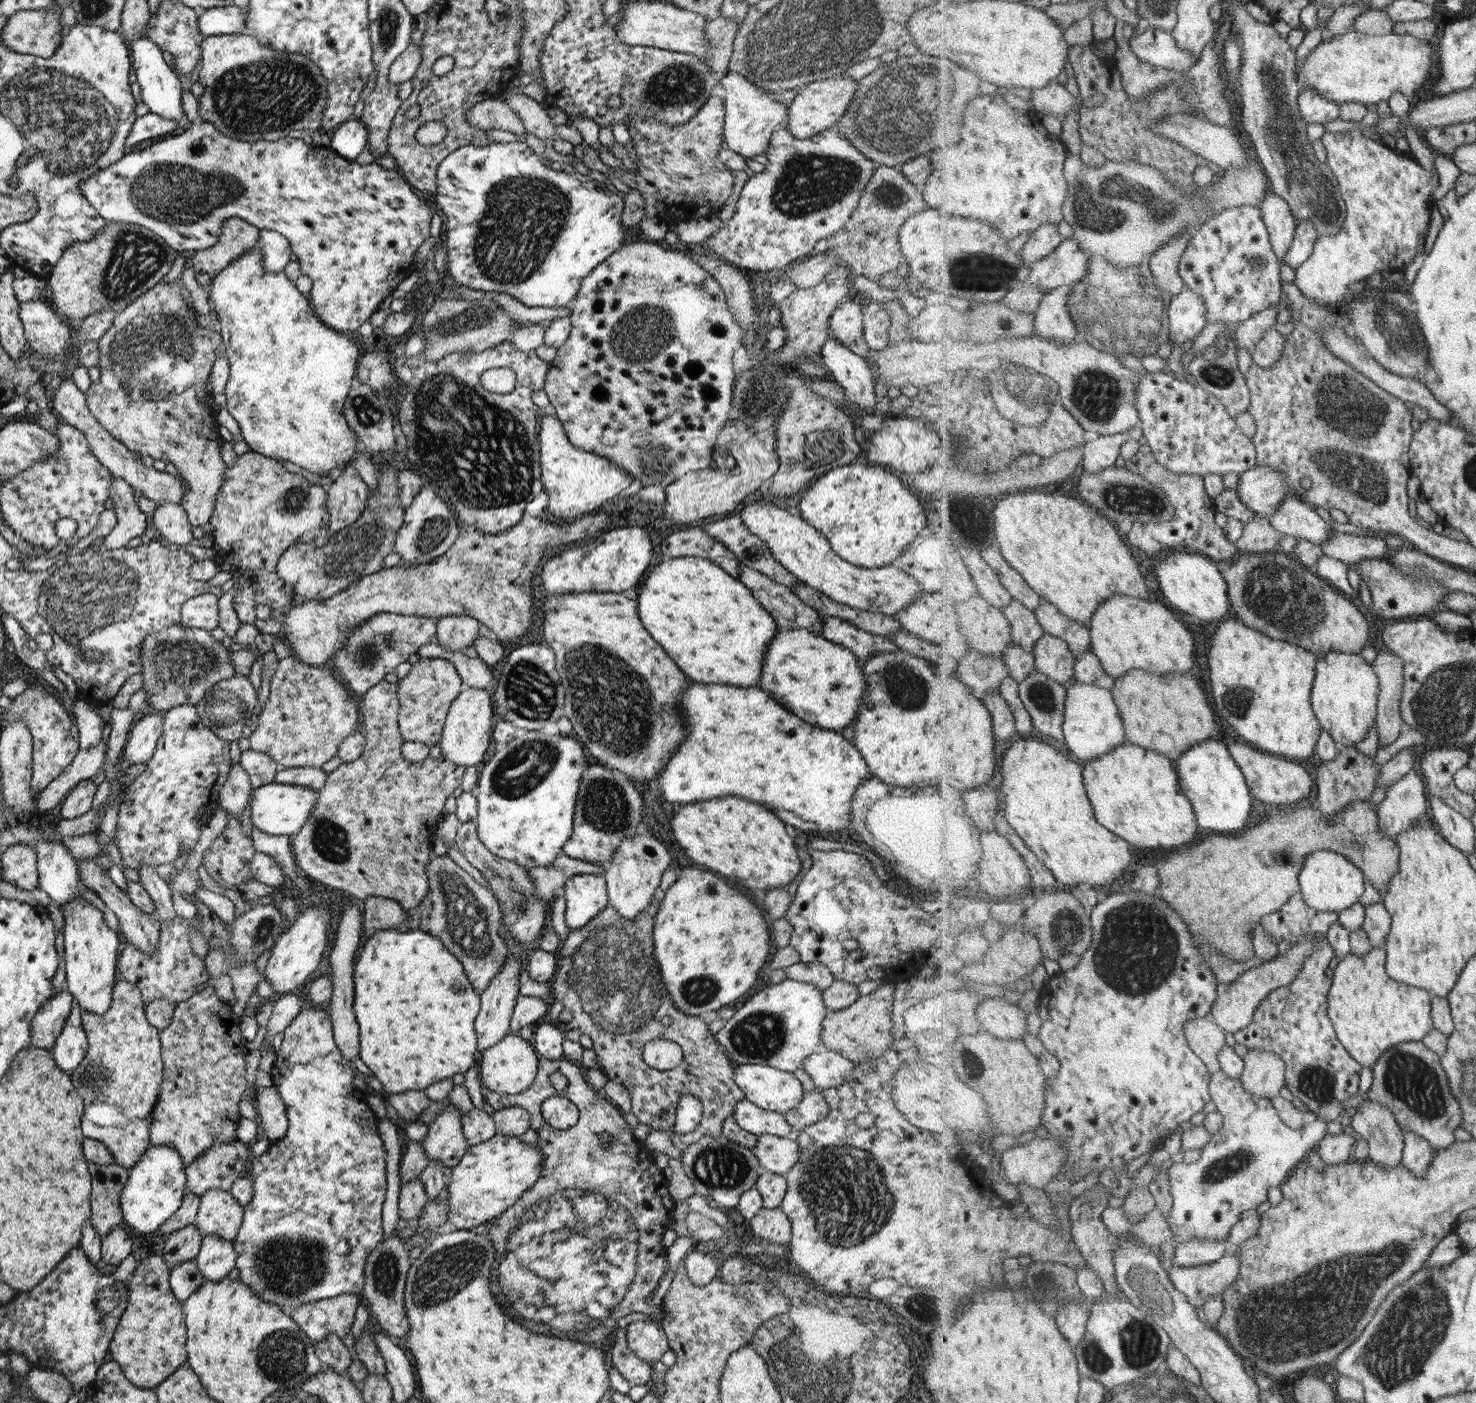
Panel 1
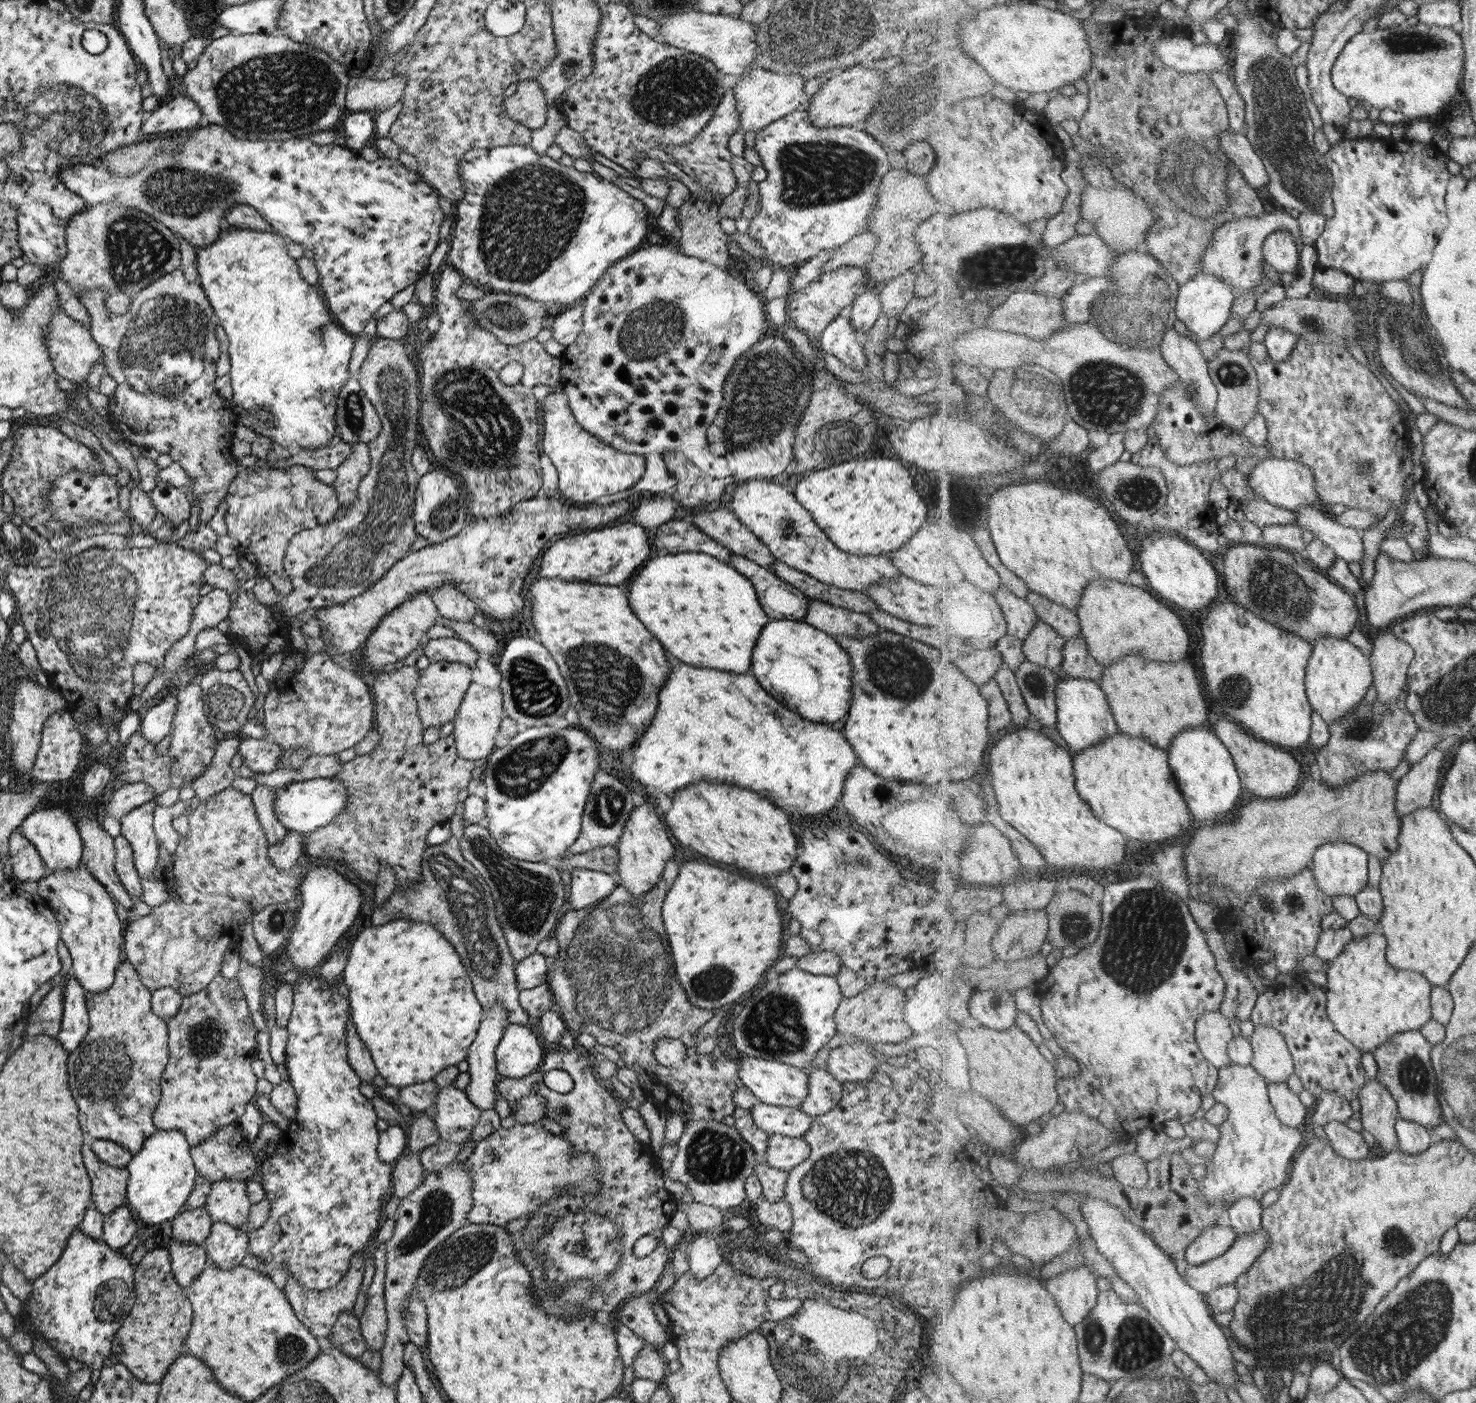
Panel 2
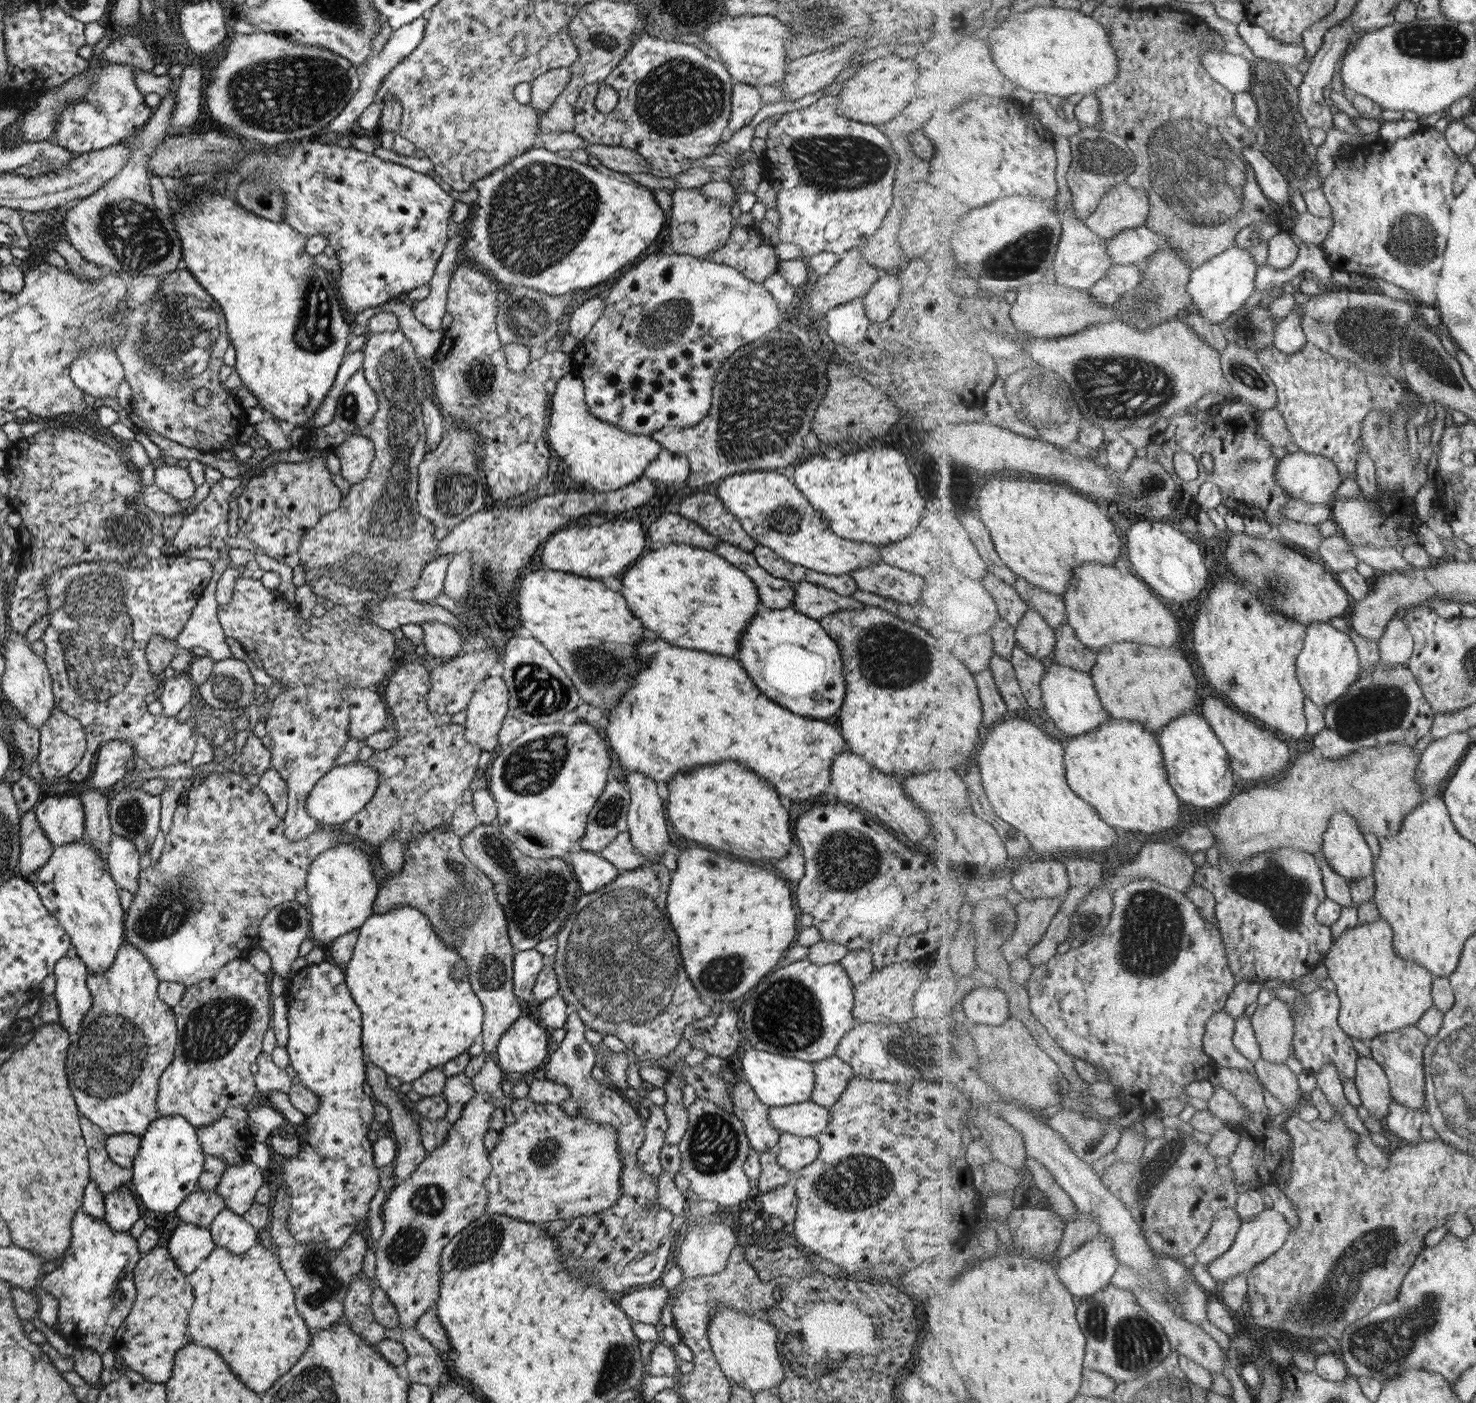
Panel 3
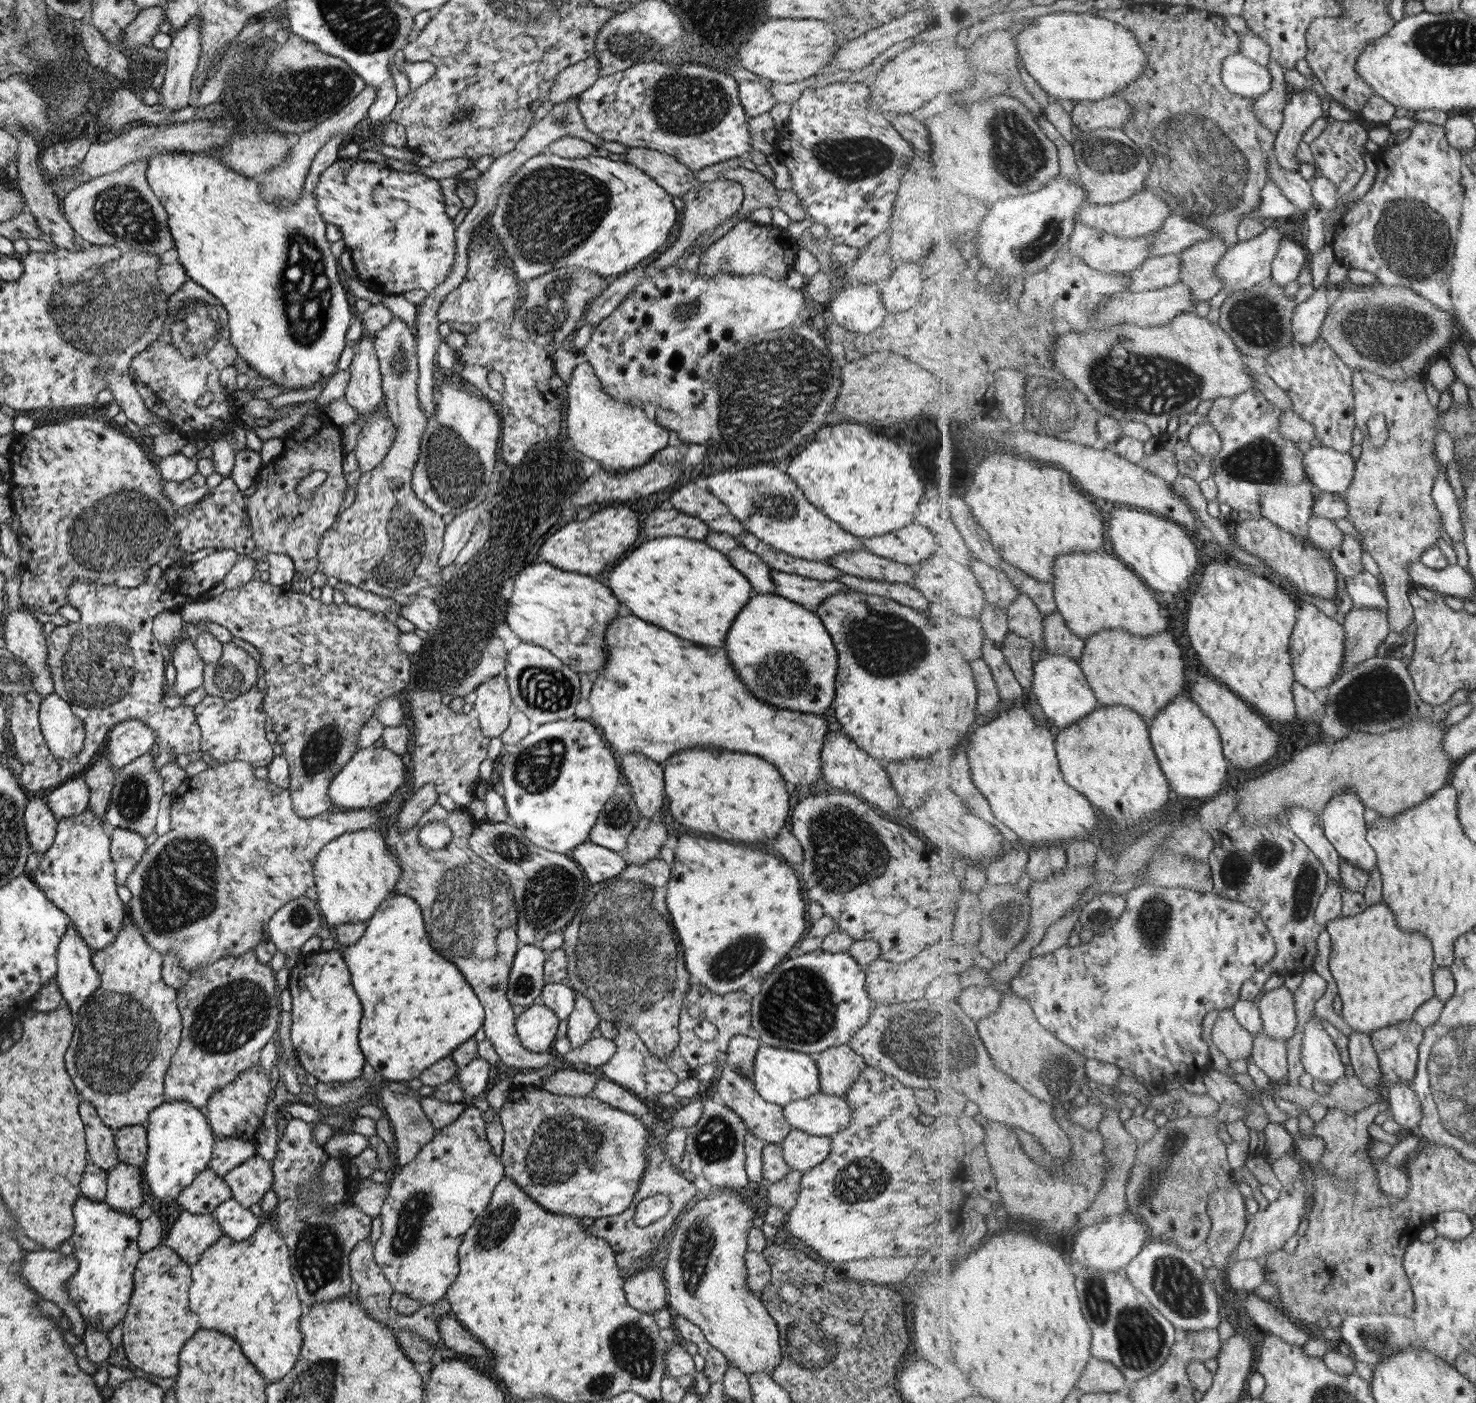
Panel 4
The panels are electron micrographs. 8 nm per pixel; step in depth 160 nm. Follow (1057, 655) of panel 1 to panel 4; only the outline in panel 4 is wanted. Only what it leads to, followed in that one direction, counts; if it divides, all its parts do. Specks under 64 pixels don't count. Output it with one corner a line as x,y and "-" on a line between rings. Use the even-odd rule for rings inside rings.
1021,593
1008,610
1009,628
1033,642
1043,641
1044,617
1038,605
1027,594

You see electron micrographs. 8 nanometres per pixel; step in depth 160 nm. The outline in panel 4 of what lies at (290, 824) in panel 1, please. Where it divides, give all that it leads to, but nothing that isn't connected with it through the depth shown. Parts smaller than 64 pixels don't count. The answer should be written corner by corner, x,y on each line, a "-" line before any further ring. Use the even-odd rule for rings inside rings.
385,747
357,749
348,763
333,777
328,784
327,796
331,809
337,811
360,811
381,807
397,788
403,786
406,774
405,758

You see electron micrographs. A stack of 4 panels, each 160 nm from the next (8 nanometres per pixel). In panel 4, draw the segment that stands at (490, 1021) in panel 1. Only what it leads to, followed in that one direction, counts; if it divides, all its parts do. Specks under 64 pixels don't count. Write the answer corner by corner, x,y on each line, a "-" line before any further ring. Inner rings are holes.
466,1106
451,1124
435,1132
431,1141
419,1149
411,1162
396,1168
388,1178
387,1194
378,1214
381,1233
372,1255
392,1292
419,1301
421,1307
438,1301
455,1281
459,1270
457,1249
462,1236
483,1212
495,1185
504,1176
503,1165
486,1140
481,1113
479,1109

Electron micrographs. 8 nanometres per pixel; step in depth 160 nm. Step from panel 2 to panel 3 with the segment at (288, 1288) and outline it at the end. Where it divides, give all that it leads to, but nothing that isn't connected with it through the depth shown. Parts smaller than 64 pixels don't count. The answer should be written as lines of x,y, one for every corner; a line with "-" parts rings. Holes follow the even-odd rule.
280,1185
276,1190
274,1204
270,1208
270,1237
275,1244
282,1271
291,1284
294,1305
299,1316
302,1316
310,1330
327,1328
335,1321
341,1320
346,1291
349,1290
352,1278
361,1271
361,1262
370,1244
367,1225
365,1222
359,1223
356,1229
351,1231
346,1242
334,1251
321,1241
298,1243
288,1231
289,1205
290,1194

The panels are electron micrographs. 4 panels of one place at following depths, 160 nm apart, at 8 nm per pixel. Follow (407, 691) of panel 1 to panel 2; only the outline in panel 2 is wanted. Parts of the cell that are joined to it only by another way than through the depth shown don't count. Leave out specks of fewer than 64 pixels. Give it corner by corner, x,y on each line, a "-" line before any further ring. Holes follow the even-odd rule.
445,661
430,662
425,670
417,670
418,683
415,685
413,694
416,700
416,709
422,727
428,726
439,728
445,722
449,722
455,716
464,692
468,689
471,681
472,670
460,663
446,663

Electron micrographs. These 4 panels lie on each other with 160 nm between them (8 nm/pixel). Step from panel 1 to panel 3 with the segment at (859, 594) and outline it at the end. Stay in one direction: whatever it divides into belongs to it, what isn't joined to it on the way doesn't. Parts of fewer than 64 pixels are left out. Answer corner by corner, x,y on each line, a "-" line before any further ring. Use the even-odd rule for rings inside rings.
779,470
732,474
719,480
712,490
724,505
725,510
739,521
741,529
753,540
753,543
771,549
785,562
803,566
811,572
839,576
850,575
853,570
867,568
880,561
878,548
861,544
861,542
843,540
835,536
833,532
829,532
822,518
814,511
807,499
803,498
797,487
781,475

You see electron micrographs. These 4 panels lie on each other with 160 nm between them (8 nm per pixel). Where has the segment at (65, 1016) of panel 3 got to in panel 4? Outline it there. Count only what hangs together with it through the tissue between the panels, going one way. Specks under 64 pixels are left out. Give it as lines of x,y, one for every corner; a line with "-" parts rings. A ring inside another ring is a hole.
71,924
61,935
56,958
54,979
59,987
63,1004
73,1016
77,1014
91,993
99,986
100,978
91,964
92,953

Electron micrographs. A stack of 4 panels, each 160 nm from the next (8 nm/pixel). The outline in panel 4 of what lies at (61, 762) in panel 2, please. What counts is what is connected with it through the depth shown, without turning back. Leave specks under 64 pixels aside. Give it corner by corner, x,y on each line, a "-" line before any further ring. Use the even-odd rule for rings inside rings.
54,692
48,694
40,701
38,721
41,738
45,741
48,751
54,759
69,761
80,751
84,739
83,725
81,719
71,712
69,703
66,700
59,698

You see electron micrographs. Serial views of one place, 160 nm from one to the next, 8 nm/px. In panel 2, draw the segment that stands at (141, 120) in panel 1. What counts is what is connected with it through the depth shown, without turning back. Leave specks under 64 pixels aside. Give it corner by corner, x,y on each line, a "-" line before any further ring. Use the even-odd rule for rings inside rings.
174,92
169,100
159,104
153,112
146,114
140,134
177,132
196,127
201,116
199,108
184,93

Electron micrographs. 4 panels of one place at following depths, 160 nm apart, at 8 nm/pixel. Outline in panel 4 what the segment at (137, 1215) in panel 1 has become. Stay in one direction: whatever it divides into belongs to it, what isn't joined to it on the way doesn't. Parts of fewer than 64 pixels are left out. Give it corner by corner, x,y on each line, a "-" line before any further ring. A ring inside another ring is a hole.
184,1100
165,1101
148,1112
146,1128
146,1159
141,1167
149,1192
165,1202
175,1201
183,1190
211,1160
214,1146
205,1109
195,1108

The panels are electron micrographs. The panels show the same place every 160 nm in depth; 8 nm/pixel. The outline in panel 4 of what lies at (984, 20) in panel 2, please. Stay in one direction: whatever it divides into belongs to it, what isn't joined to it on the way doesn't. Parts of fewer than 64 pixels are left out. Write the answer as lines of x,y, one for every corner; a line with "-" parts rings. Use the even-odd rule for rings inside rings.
1074,11
1042,14
1029,28
1020,31
1014,38
1017,39
1015,44
1021,65
1046,94
1057,100
1103,100
1114,97
1123,89
1127,89
1131,83
1135,83
1149,65
1145,50
1139,46
1138,36
1125,25
1100,17
1098,14

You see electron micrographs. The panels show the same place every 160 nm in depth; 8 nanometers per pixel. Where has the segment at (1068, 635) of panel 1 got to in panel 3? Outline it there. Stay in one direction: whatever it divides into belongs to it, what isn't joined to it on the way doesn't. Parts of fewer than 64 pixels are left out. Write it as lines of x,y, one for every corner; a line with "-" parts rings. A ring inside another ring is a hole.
1023,577
1017,578
1014,582
1014,588
1027,602
1027,605
1030,608
1036,608
1055,630
1068,624
1067,605
1065,605
1064,596
1036,587

